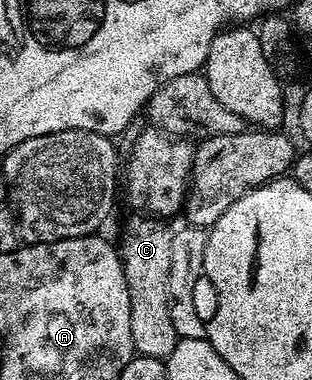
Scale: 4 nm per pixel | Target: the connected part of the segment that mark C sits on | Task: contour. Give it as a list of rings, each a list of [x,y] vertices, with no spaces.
[[[134,212],[129,216],[131,218],[122,226],[120,257],[130,301],[134,349],[138,354],[165,360],[179,340],[176,328],[172,328],[168,296],[168,272],[172,272],[172,230],[166,227],[169,225],[165,221],[148,214]]]

